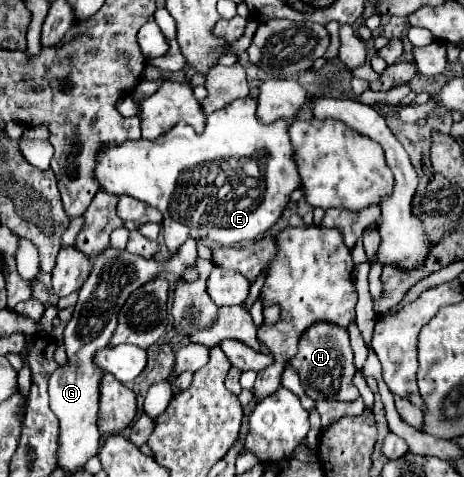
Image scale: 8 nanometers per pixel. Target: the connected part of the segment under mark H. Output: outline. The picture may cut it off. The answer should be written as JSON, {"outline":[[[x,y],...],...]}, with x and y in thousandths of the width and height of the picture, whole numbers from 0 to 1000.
{"outline":[[[681,673],[677,681],[668,681],[647,702],[642,740],[629,748],[629,765],[647,782],[647,799],[651,799],[659,828],[677,841],[694,841],[694,836],[759,841],[772,832],[772,816],[759,803],[759,790],[767,782],[763,736],[754,727],[750,694],[728,686],[724,677]]]}

